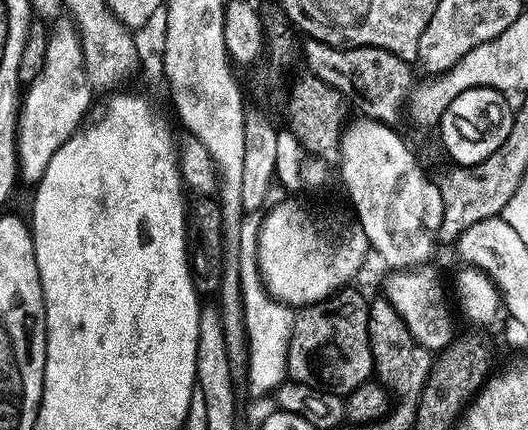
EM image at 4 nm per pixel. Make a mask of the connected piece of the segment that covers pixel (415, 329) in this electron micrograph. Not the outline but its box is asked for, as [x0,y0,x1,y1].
[382,265,456,353]

